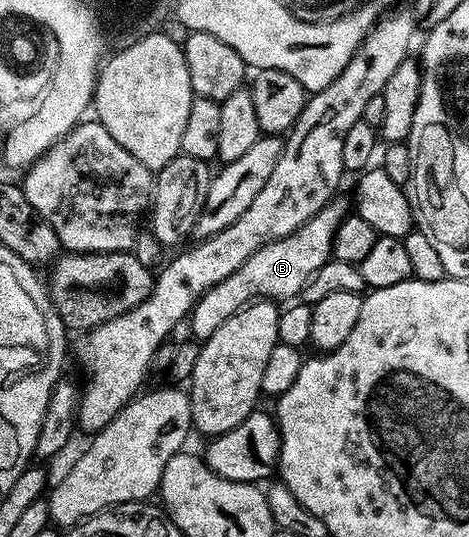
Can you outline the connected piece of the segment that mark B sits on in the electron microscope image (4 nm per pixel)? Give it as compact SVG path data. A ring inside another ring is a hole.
M334 199L291 235L259 247L259 251L255 251L255 255L251 255L239 271L227 275L227 279L215 283L215 287L198 297L193 304L193 312L187 318L187 326L194 333L190 334L203 343L250 301L272 299L285 303L296 298L309 278L315 276L333 257L333 241L337 237L337 229L345 220L344 203L341 199Z

